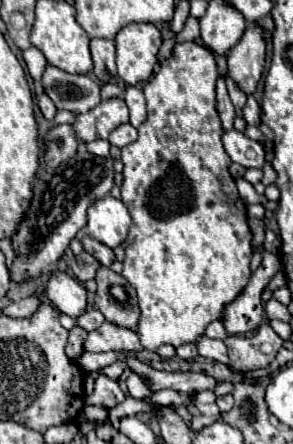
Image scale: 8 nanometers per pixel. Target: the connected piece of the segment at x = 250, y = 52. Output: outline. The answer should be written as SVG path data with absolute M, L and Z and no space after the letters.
M250 23L240 43L228 53L228 73L236 81L238 89L246 95L256 91L258 79L264 71L264 59L266 43L262 39L262 29Z

